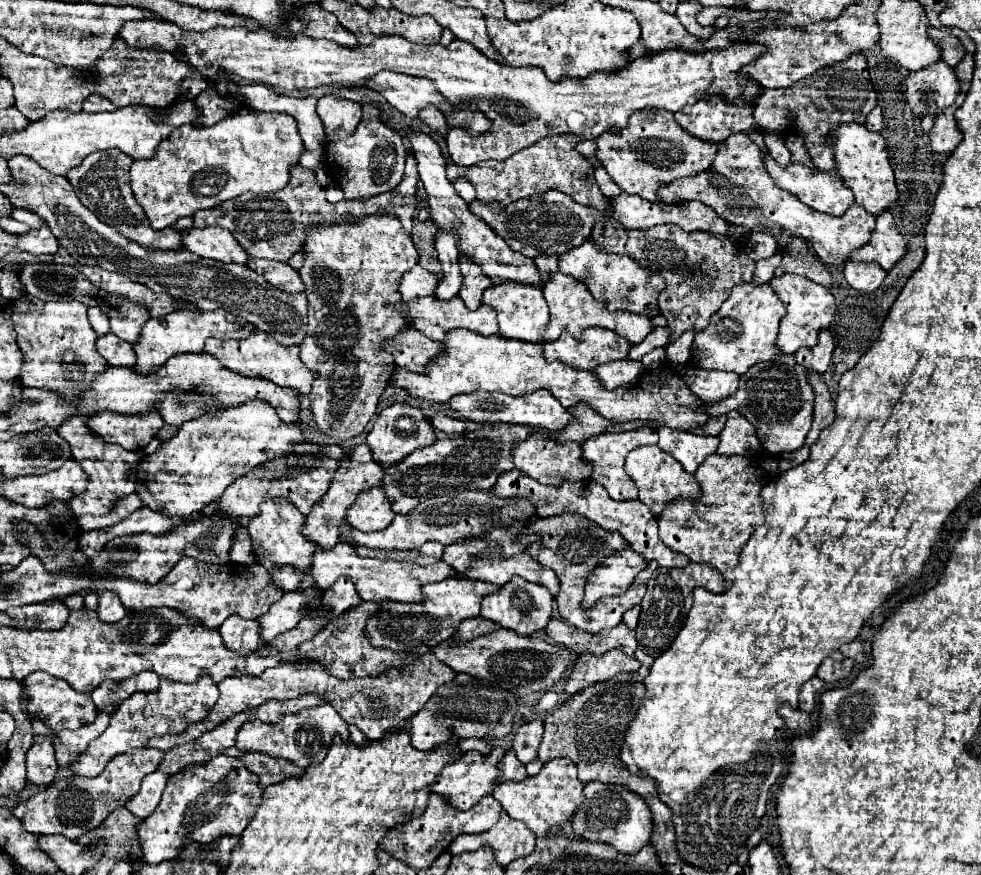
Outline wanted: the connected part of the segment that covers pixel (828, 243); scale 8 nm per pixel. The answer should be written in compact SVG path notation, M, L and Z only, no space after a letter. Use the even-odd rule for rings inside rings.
M734 133L730 135L730 139L718 143L718 155L706 171L690 179L676 179L674 183L662 187L658 191L658 199L662 199L664 203L676 203L676 199L696 199L712 207L722 219L726 219L732 225L746 227L748 231L768 231L782 247L792 237L802 237L810 243L816 255L830 265L846 263L848 255L854 249L866 245L870 239L870 231L876 223L876 217L868 215L858 205L852 205L840 217L830 217L822 215L820 211L812 211L798 197L776 187L762 163L762 153L758 145L742 133Z

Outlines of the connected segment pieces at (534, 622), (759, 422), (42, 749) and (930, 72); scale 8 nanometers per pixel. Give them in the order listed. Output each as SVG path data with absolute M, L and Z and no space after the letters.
M516 575L514 579L510 579L510 583L504 583L502 587L498 587L494 595L486 595L486 599L482 599L480 615L484 619L496 621L504 629L512 629L520 635L532 635L540 629L546 629L546 623L552 617L552 603L554 603L554 597L550 595L550 591L546 591L546 587L530 583Z
M782 355L768 363L756 363L744 375L740 375L740 387L734 395L722 399L722 403L702 403L702 409L710 417L720 417L730 411L738 411L756 429L760 443L770 453L794 451L804 445L806 433L812 423L814 391L808 385L808 371L794 361L794 355Z
M26 711L32 729L34 729L34 745L30 747L28 755L26 755L26 773L28 773L28 781L32 785L50 785L54 775L56 775L56 759L54 759L54 745L48 737L50 729L44 727L42 721L36 721L34 715L30 715Z
M940 59L930 67L908 75L904 97L916 119L922 119L926 115L936 117L948 109L954 103L958 91L960 87L954 77L954 69Z

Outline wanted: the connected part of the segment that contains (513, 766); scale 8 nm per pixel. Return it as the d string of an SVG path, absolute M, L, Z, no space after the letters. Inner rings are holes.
M512 749L504 755L504 759L500 761L498 767L500 767L500 771L502 771L500 781L522 781L522 779L528 777L526 767L516 759L516 755L514 755Z

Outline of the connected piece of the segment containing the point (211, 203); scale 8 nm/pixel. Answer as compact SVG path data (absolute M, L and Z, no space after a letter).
M244 107L212 127L178 127L158 145L154 159L132 163L132 193L146 211L152 229L164 229L180 217L216 207L246 191L270 193L284 189L290 169L298 165L302 153L304 143L292 115Z

